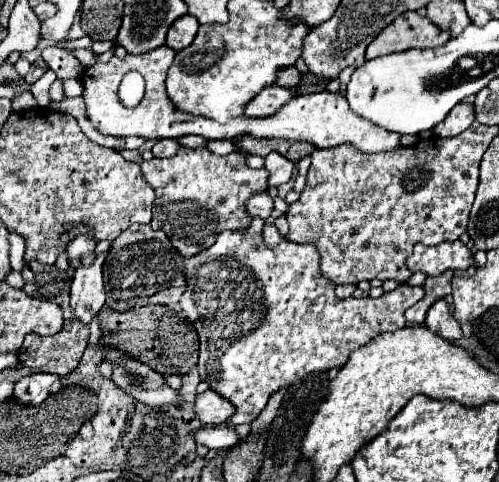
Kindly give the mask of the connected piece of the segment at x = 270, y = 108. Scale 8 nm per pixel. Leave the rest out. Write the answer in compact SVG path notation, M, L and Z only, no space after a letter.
M279 85L265 87L265 89L245 107L245 115L249 115L249 117L271 117L271 115L275 115L291 97L293 97L293 91L291 91L291 89L285 89L285 87L279 87Z

